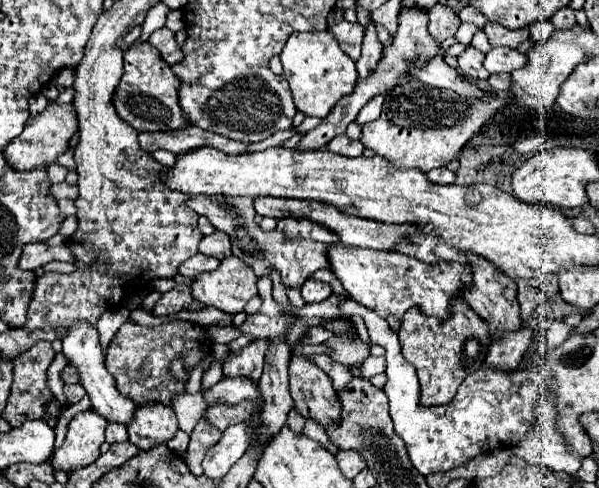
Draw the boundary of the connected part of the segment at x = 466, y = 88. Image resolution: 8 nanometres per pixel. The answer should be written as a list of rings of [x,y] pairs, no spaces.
[[[432,57],[430,61],[426,61],[424,67],[420,67],[420,69],[412,67],[408,75],[426,85],[432,85],[432,87],[452,89],[464,97],[478,97],[478,99],[484,97],[484,93],[476,85],[472,85],[468,81],[468,77],[464,77],[462,73],[458,73],[456,69],[446,65],[444,57]]]

